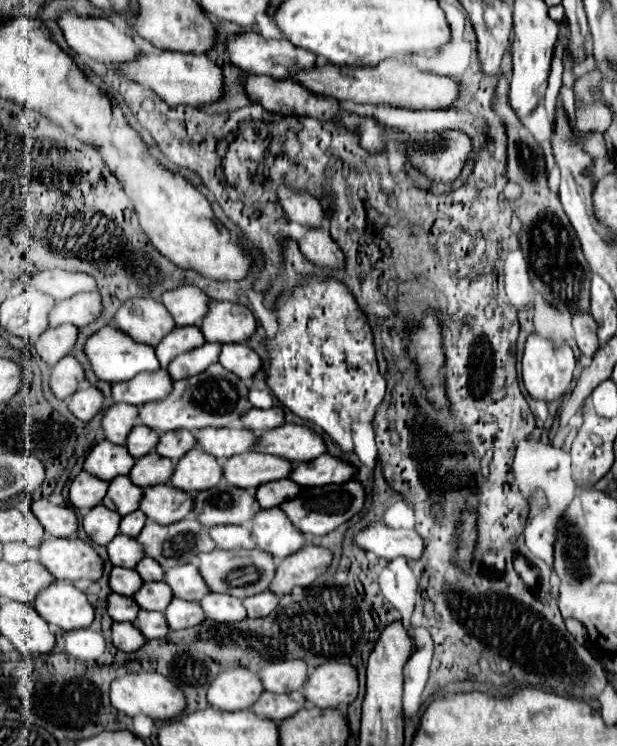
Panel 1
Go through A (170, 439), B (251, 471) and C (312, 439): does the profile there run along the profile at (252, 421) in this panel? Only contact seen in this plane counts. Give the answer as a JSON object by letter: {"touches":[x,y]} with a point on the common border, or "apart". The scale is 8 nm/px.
{"A":"apart","B":"apart","C":{"touches":[271,429]}}

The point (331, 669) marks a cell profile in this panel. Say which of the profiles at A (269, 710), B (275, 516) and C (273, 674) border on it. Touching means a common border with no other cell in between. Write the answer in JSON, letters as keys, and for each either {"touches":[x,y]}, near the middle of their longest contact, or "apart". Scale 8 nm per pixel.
{"A":{"touches":[304,697]},"B":"apart","C":{"touches":[306,679]}}

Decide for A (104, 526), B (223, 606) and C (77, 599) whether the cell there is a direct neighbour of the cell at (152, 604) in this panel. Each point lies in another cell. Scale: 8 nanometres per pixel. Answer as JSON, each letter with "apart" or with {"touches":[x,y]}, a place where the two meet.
{"A":"apart","B":"apart","C":"apart"}

